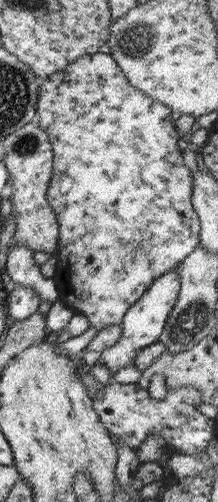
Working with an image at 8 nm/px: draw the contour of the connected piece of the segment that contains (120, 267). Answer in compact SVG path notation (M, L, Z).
M104 53L85 54L62 70L53 72L43 78L38 86L35 105L35 121L47 134L52 155L52 172L46 200L54 211L58 223L58 243L52 255L57 259L57 269L53 276L57 286L58 301L73 308L78 314L85 315L90 326L96 329L110 325L118 325L128 307L139 300L150 283L161 274L177 270L180 264L196 247L199 232L199 218L191 206L192 174L182 161L181 150L176 141L179 139L172 120L170 108L140 93L122 74L115 60Z

